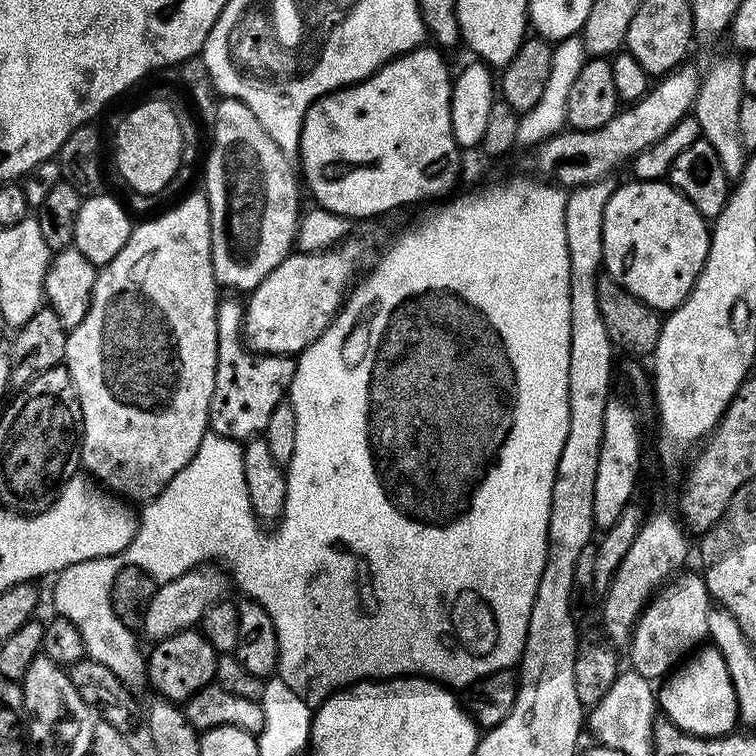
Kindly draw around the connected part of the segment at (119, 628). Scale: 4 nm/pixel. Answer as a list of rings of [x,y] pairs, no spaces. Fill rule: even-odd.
[[[103,556],[93,560],[83,560],[70,565],[55,577],[56,589],[52,592],[52,600],[56,603],[56,612],[61,617],[76,624],[81,632],[82,642],[87,659],[100,662],[113,669],[122,669],[128,654],[128,636],[130,630],[111,615],[112,603],[110,590],[114,586],[114,578],[122,567],[120,556]]]

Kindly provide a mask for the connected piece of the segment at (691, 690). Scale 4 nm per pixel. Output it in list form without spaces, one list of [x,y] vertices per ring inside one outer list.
[[[704,646],[693,651],[664,683],[658,688],[659,711],[683,732],[711,738],[729,735],[735,729],[732,727],[737,727],[734,686],[730,686],[726,662],[722,662],[722,654],[716,648]]]

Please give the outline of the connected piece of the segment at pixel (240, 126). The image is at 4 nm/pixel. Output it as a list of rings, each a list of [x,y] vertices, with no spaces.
[[[224,98],[217,103],[216,117],[210,126],[210,132],[212,132],[212,149],[208,152],[208,161],[205,164],[203,161],[202,164],[202,176],[204,172],[204,188],[202,188],[202,192],[203,195],[208,197],[208,209],[210,210],[212,269],[216,275],[217,285],[221,289],[233,288],[236,292],[250,294],[259,286],[262,278],[266,278],[266,274],[270,274],[270,270],[274,270],[274,266],[281,264],[294,251],[294,245],[297,243],[298,233],[300,231],[300,219],[302,217],[302,210],[300,210],[300,188],[302,192],[302,184],[298,179],[298,172],[294,167],[293,161],[285,152],[278,150],[278,142],[274,142],[274,138],[270,138],[270,134],[266,134],[266,130],[262,130],[262,122],[258,122],[258,118],[254,118],[254,110],[250,110],[250,106],[246,106],[240,100]]]

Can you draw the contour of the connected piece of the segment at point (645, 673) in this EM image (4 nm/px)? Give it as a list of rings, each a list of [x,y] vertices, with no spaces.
[[[688,571],[673,576],[657,591],[632,628],[632,639],[628,641],[626,651],[632,659],[631,671],[642,674],[642,678],[656,682],[667,677],[693,649],[708,640],[708,588],[699,571]]]

